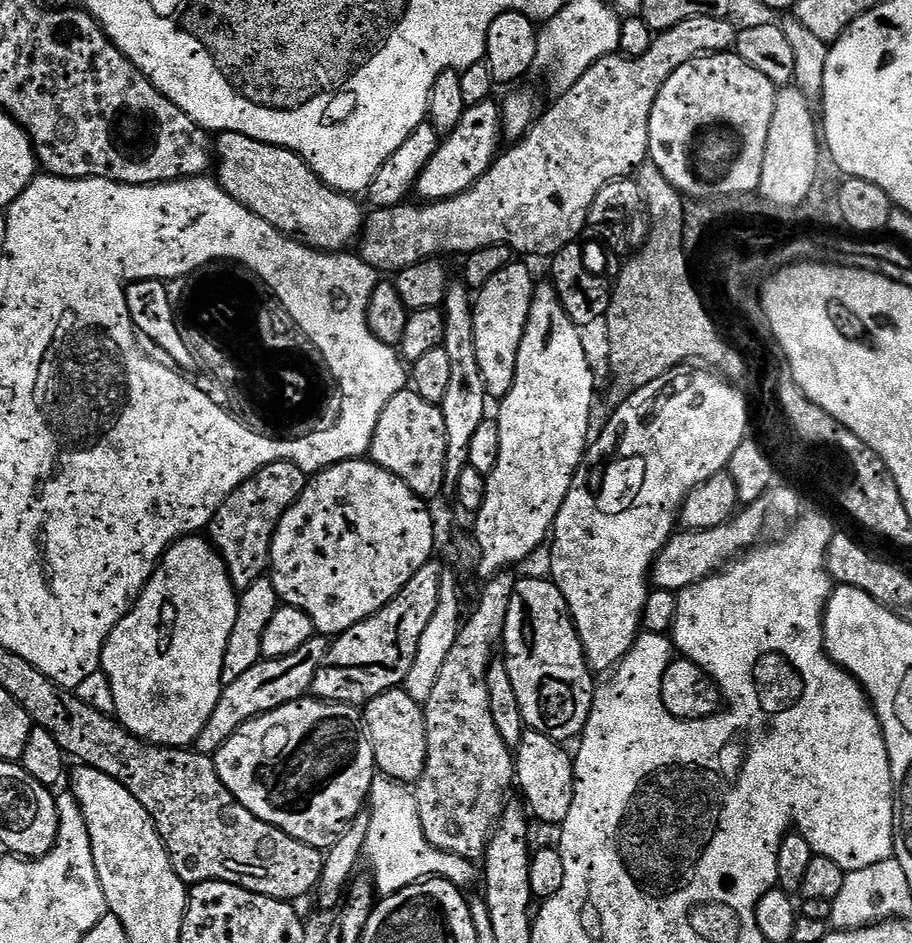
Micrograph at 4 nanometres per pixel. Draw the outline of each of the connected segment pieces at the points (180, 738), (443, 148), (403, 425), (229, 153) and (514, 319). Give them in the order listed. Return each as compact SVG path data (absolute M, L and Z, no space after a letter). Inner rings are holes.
M200 534L180 537L161 556L132 611L116 623L100 655L100 667L114 694L114 716L120 725L146 744L191 749L220 701L226 642L230 642L237 614L237 589L230 582L224 557L212 547L211 539Z
M489 98L480 104L467 105L455 130L441 139L430 162L426 162L414 183L415 195L420 195L417 197L421 201L449 200L451 196L459 196L488 173L502 148L500 104L494 101Z
M405 390L394 394L394 398L386 402L372 432L370 459L379 468L384 468L410 486L415 496L439 497L443 490L447 445L444 419L439 407L426 402L414 391Z
M222 132L214 140L214 173L220 188L246 210L258 214L278 231L315 248L317 252L340 254L362 231L363 213L351 195L336 192L312 172L296 152L279 148L237 132Z
M513 262L494 274L494 278L490 278L490 282L486 282L475 297L472 306L474 350L478 354L478 370L482 370L482 382L489 397L502 398L512 388L518 346L526 330L533 291L531 270L524 264Z

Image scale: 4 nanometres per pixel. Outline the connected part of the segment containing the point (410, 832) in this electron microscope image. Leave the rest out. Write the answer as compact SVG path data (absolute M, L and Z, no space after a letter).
M377 778L372 782L367 803L370 805L370 826L364 843L363 859L366 864L368 860L372 867L370 876L381 897L393 896L398 890L406 890L406 886L433 878L448 880L461 890L467 889L467 884L475 880L477 883L478 868L473 861L461 860L459 856L438 850L426 838L418 818L416 797L409 785L399 784L397 780Z

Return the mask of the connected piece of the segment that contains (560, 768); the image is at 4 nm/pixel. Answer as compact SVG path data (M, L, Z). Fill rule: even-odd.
M531 730L525 731L520 744L514 748L514 784L524 795L523 803L533 817L536 815L542 823L553 826L563 824L566 814L570 814L576 785L574 756L564 748L567 747L546 734Z

